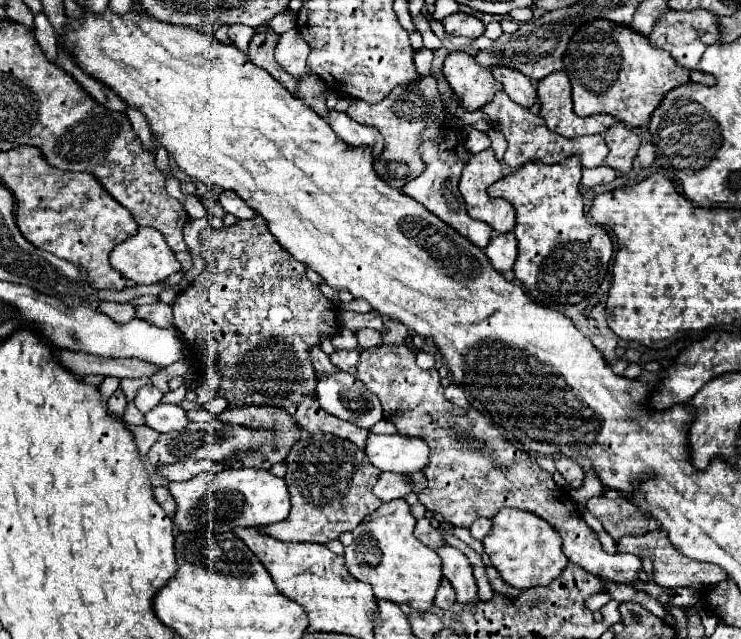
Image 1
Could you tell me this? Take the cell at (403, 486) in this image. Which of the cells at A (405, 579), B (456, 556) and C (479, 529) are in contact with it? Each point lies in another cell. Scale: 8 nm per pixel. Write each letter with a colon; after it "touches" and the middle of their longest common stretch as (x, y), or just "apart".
A: touches (392, 499)
B: apart
C: apart

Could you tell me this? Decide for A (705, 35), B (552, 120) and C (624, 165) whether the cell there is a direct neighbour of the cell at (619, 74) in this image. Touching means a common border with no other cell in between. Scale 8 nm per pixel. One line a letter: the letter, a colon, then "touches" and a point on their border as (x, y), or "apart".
A: touches (670, 55)
B: touches (573, 102)
C: touches (627, 125)

